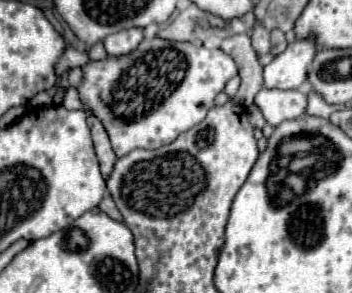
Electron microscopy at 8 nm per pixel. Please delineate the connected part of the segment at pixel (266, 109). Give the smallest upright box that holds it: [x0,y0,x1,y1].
[253,88,307,126]

